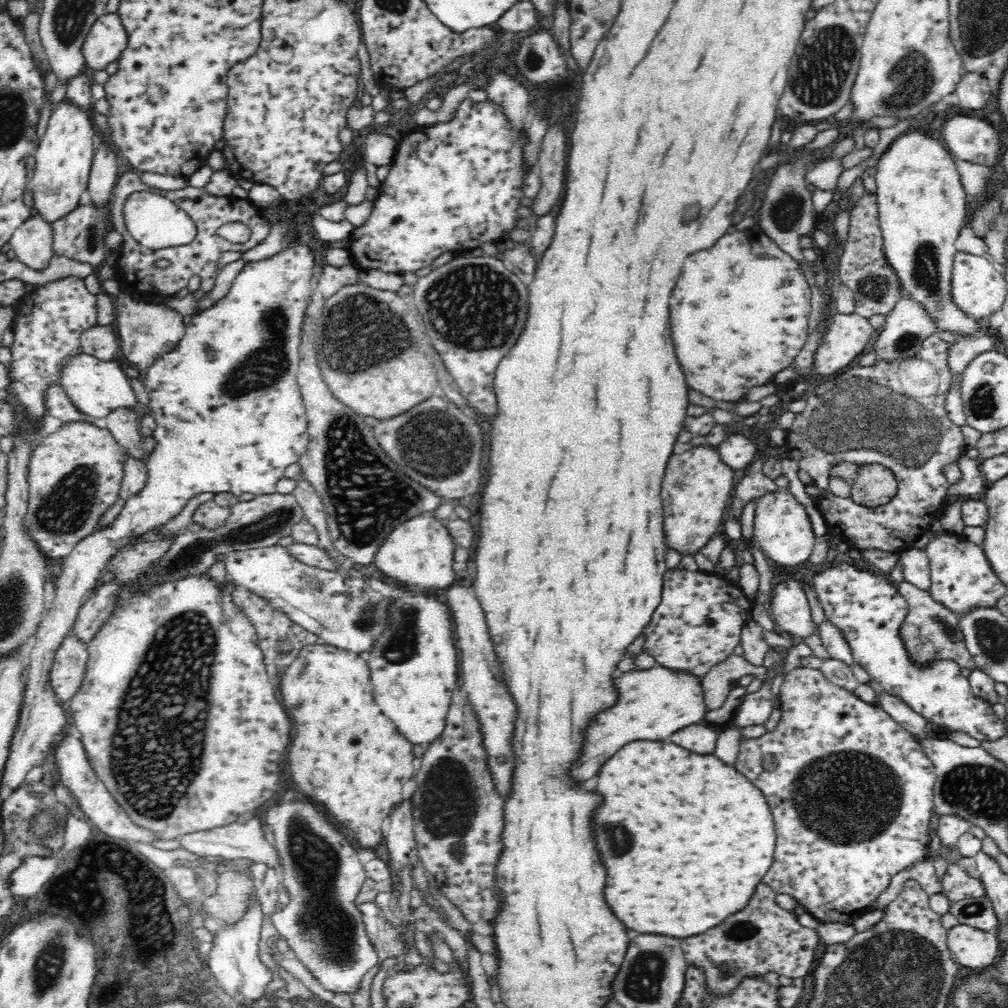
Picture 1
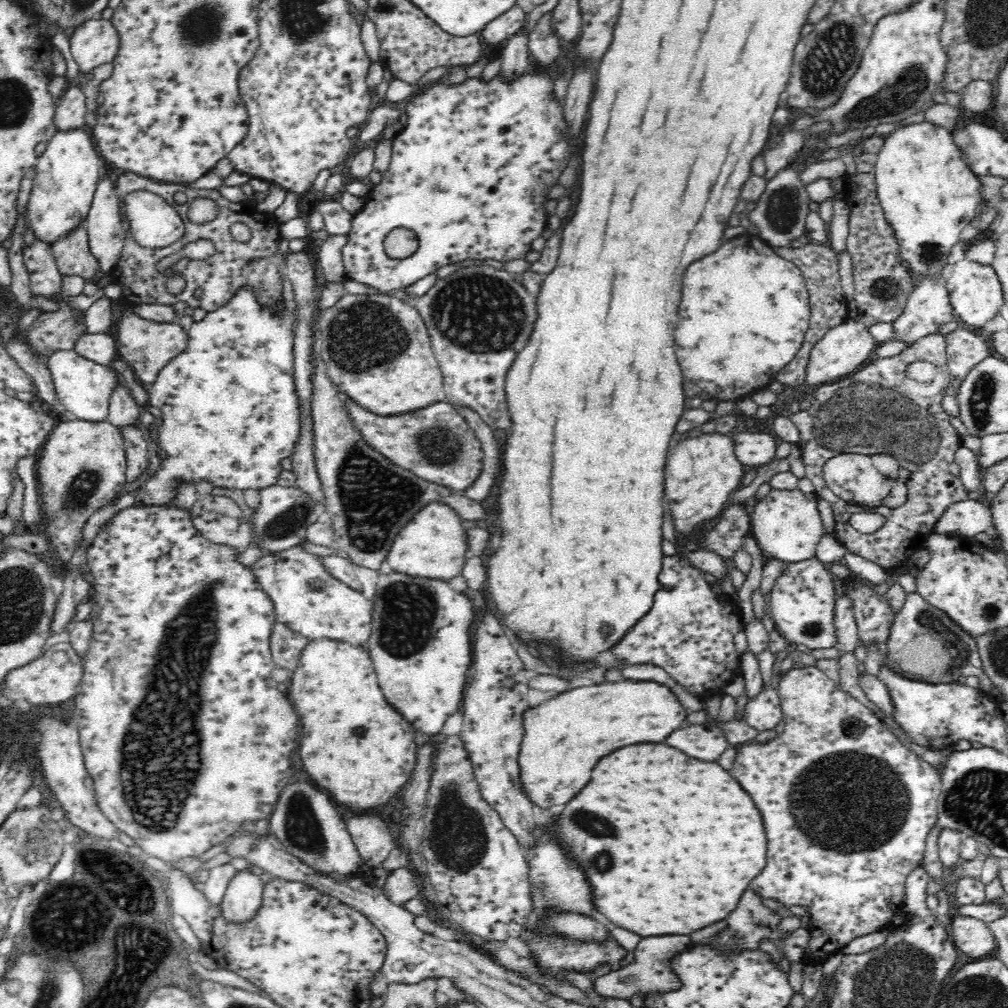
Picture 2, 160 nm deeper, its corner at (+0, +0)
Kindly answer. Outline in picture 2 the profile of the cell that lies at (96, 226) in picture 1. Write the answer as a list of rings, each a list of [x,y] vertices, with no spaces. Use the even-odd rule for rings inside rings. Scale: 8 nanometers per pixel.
[[[81,224],[60,235],[51,245],[60,274],[78,274],[90,280],[101,270],[89,247],[88,231]]]

